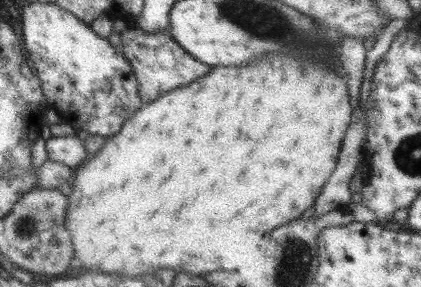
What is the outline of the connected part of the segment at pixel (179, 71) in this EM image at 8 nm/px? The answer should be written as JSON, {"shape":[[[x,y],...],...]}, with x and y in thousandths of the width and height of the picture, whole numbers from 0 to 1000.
{"shape":[[[328,94],[302,98],[285,115],[290,167],[285,171],[314,233],[325,289],[330,338],[340,362],[373,345],[385,324],[451,293],[458,279],[501,247],[496,223],[475,216],[447,188],[411,132],[404,105],[387,111],[342,111]]]}

